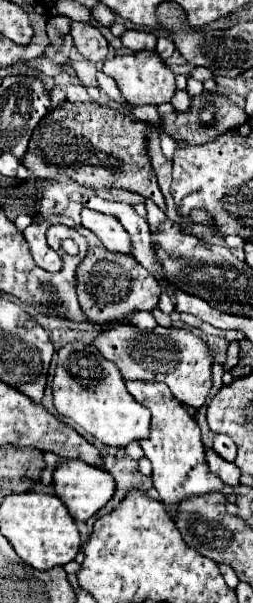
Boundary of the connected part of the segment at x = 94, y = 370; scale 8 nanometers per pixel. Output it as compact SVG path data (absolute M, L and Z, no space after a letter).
M75 341L71 345L73 345L73 349L69 351L69 355L59 357L55 377L53 377L53 399L55 399L57 413L73 419L87 433L95 435L103 445L109 445L109 447L127 447L131 441L145 439L149 433L151 413L147 411L147 407L135 403L135 399L131 399L131 395L125 389L125 381L119 375L119 369L113 363L109 363L107 359L103 359L103 355L99 355L99 351L95 351L93 345L83 345L81 341Z

